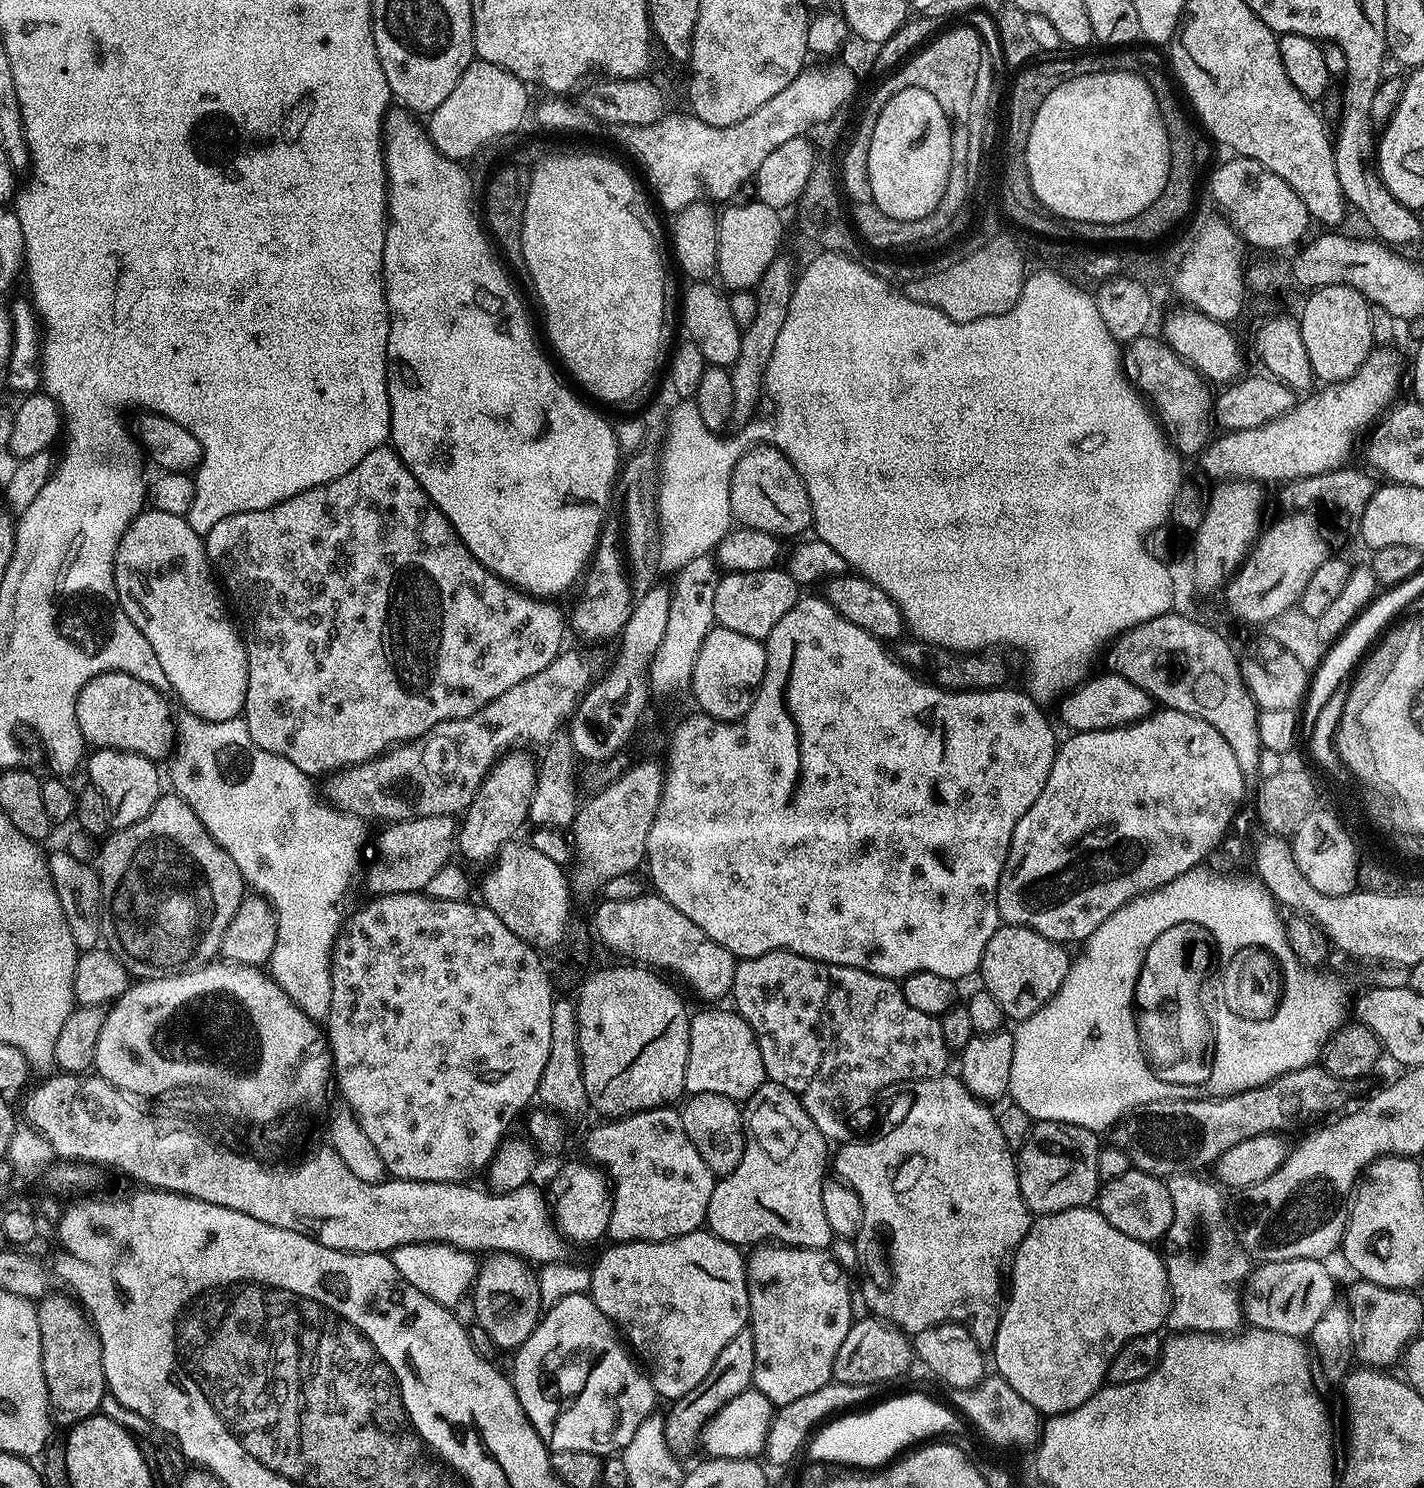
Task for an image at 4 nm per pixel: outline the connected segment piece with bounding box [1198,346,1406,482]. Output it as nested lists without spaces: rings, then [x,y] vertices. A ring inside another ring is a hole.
[[[1392,346],[1373,347],[1372,353],[1362,366],[1358,366],[1353,376],[1336,384],[1324,384],[1321,392],[1309,391],[1303,398],[1297,399],[1289,412],[1262,426],[1217,435],[1204,449],[1198,463],[1204,467],[1205,474],[1213,476],[1216,482],[1229,478],[1291,482],[1345,467],[1351,461],[1348,459],[1356,443],[1365,439],[1369,429],[1393,407],[1397,399],[1400,379],[1406,376],[1406,360],[1404,364],[1403,358],[1394,349]]]

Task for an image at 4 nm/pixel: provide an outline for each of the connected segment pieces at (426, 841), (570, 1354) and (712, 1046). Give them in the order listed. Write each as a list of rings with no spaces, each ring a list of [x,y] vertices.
[[[431,816],[389,823],[376,840],[376,857],[364,876],[364,884],[373,897],[407,892],[424,892],[434,874],[450,863],[448,851],[453,850],[458,836],[458,824],[450,816]]]
[[[570,1294],[570,1298],[562,1298],[562,1302],[558,1302],[553,1308],[547,1309],[536,1323],[536,1329],[530,1334],[530,1338],[526,1338],[526,1342],[521,1348],[515,1349],[513,1356],[516,1357],[512,1360],[510,1379],[518,1394],[518,1402],[522,1406],[522,1410],[526,1410],[526,1418],[530,1418],[534,1430],[540,1435],[544,1445],[552,1452],[574,1450],[582,1454],[594,1454],[601,1458],[608,1458],[611,1452],[623,1453],[624,1448],[630,1442],[630,1438],[634,1438],[634,1430],[638,1430],[638,1426],[642,1426],[645,1418],[657,1407],[658,1397],[651,1380],[642,1371],[641,1365],[634,1359],[633,1353],[626,1347],[616,1325],[606,1318],[606,1314],[602,1314],[602,1310],[598,1310],[598,1306],[592,1300],[591,1295]]]
[[[708,1006],[705,1012],[700,1012],[688,1021],[690,1026],[690,1046],[688,1047],[688,1061],[686,1062],[686,1078],[684,1079],[685,1093],[695,1094],[709,1092],[722,1094],[726,1098],[737,1102],[747,1101],[766,1082],[764,1067],[762,1066],[762,1050],[756,1041],[754,1030],[740,1017],[739,1012],[731,1007]]]

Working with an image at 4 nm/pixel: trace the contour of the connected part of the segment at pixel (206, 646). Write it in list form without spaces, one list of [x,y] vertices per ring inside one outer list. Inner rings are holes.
[[[153,507],[135,516],[116,551],[114,582],[122,610],[126,610],[130,622],[142,630],[146,642],[150,642],[150,650],[154,650],[162,666],[162,674],[166,674],[168,679],[168,688],[176,691],[177,698],[188,707],[185,709],[191,715],[210,722],[237,719],[243,713],[246,702],[248,655],[237,625],[234,620],[232,625],[228,617],[225,597],[214,575],[203,539],[189,526],[187,519],[159,512]]]

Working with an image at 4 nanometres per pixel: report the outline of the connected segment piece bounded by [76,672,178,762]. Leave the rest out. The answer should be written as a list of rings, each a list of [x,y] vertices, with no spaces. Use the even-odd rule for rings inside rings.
[[[105,672],[93,678],[78,694],[76,724],[79,728],[84,725],[84,716],[96,716],[96,720],[128,720],[128,724],[144,724],[144,744],[148,744],[145,757],[157,762],[163,762],[164,759],[167,761],[178,743],[178,724],[174,716],[172,720],[171,706],[160,696],[163,696],[161,689],[146,687],[144,681],[129,672]]]

